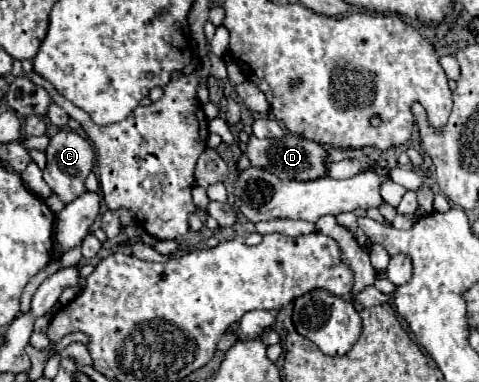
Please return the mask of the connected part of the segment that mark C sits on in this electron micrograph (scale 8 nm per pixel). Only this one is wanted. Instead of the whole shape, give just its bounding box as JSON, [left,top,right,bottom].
[44,129,94,203]

